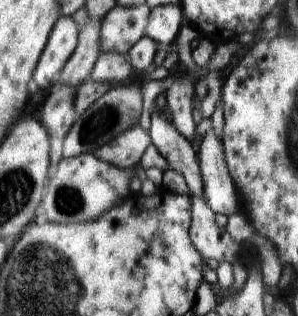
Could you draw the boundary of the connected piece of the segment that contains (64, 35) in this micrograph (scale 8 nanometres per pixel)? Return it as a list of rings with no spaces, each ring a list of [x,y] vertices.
[[[63,16],[58,29],[54,29],[54,37],[50,37],[50,49],[45,50],[42,65],[38,65],[38,77],[34,77],[38,88],[50,87],[54,75],[69,62],[70,55],[77,50],[76,37],[79,37],[78,25],[71,16]]]

